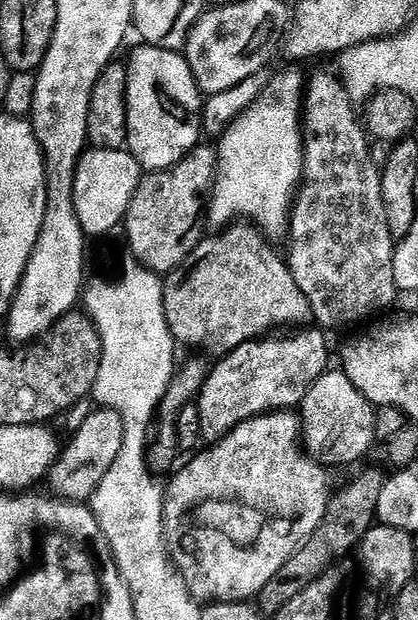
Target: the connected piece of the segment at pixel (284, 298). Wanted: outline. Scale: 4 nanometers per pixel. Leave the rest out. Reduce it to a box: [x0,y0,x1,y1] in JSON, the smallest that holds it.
[163,226,312,358]

